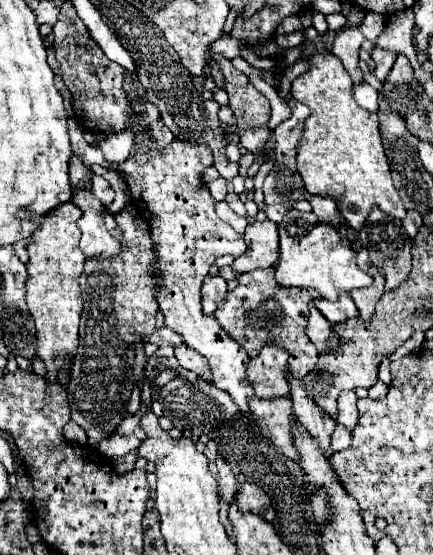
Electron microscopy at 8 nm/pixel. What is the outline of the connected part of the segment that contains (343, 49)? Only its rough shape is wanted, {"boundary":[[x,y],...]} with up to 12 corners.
{"boundary":[[345,27],[335,35],[333,55],[355,83],[363,79],[357,55],[363,33]]}

